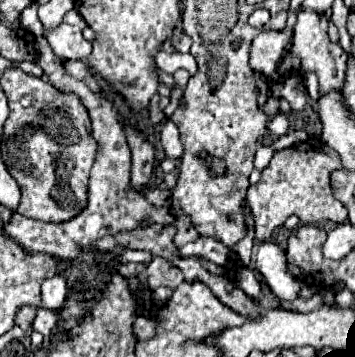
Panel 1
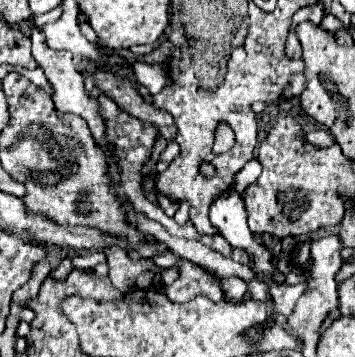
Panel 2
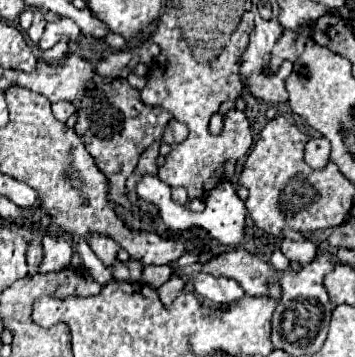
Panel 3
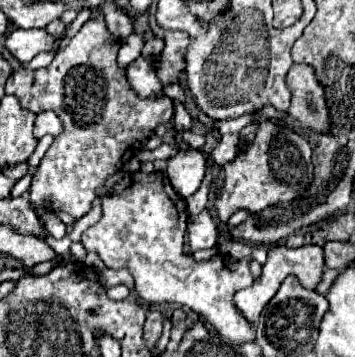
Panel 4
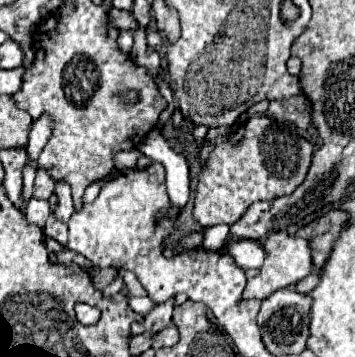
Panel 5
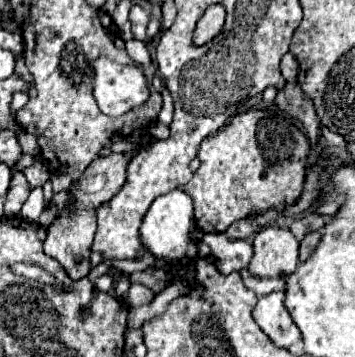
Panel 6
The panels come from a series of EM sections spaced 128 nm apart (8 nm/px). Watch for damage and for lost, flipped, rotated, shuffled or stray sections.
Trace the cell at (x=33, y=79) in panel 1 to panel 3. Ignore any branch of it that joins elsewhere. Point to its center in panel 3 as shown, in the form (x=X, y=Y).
(x=73, y=191)

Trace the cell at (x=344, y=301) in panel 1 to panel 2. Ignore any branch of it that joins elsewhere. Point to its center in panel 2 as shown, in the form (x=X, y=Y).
(x=322, y=292)

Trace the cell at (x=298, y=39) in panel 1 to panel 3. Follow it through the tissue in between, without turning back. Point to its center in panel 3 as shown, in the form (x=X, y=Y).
(x=322, y=89)

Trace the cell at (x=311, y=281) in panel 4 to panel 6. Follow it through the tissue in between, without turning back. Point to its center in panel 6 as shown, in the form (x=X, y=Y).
(x=276, y=255)

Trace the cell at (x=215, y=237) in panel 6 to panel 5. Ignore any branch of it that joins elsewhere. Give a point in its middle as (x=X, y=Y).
(x=254, y=256)

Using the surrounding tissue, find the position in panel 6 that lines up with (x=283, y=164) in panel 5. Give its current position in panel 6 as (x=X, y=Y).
(x=283, y=164)

